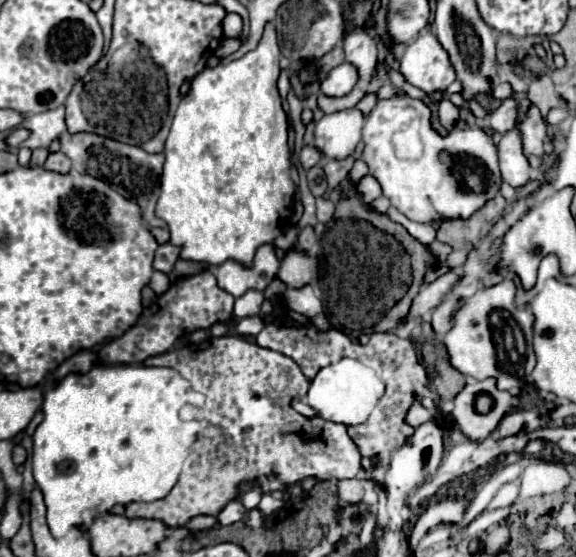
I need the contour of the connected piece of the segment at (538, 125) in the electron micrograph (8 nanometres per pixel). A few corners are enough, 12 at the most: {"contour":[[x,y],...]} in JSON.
{"contour":[[536,105],[518,125],[532,169],[544,163],[548,127]]}

